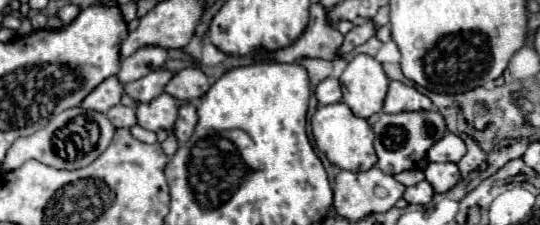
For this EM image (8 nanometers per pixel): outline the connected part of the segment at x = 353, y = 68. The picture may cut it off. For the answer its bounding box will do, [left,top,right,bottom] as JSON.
[340,54,388,118]

